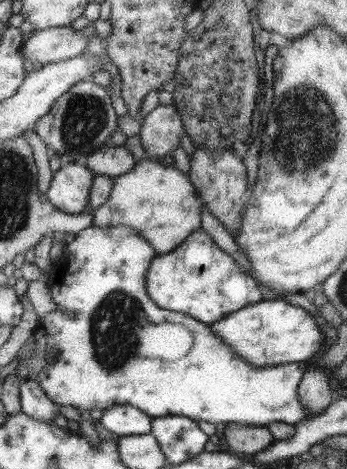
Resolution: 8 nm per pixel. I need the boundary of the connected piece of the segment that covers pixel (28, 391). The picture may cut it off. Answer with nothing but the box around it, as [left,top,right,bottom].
[19,380,60,423]

